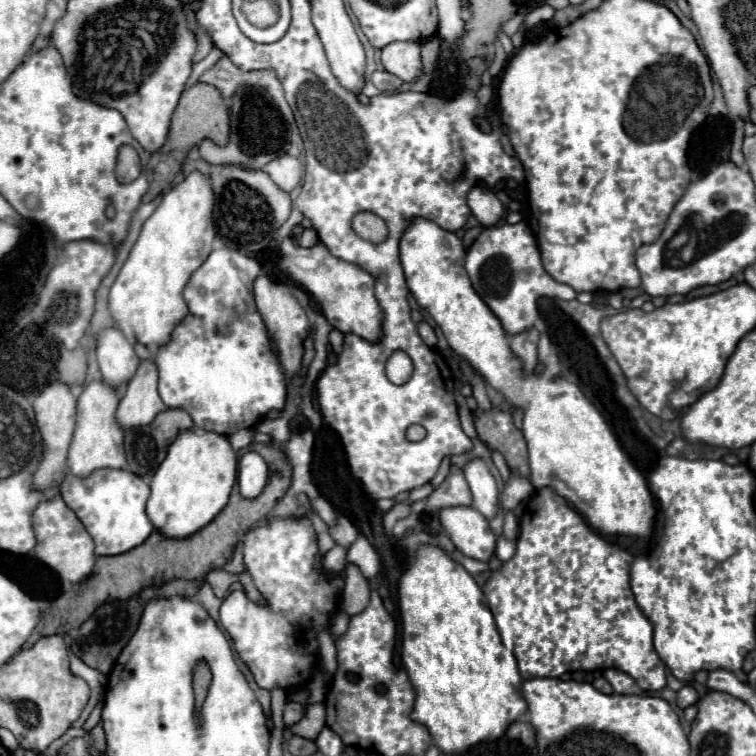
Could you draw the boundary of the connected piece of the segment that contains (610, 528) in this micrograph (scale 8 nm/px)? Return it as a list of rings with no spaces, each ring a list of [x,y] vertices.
[[[415,218],[413,224],[407,228],[407,232],[401,238],[401,264],[403,264],[405,280],[413,298],[437,322],[451,350],[459,354],[471,366],[473,372],[483,376],[483,380],[489,386],[501,392],[507,404],[523,410],[523,436],[527,440],[527,450],[529,450],[531,484],[535,488],[553,486],[553,490],[561,494],[563,498],[567,498],[587,518],[587,522],[601,534],[607,534],[607,536],[631,534],[631,536],[643,536],[643,538],[651,536],[655,506],[653,506],[653,496],[649,492],[645,476],[633,466],[633,462],[627,460],[619,442],[611,434],[605,418],[587,400],[581,388],[569,382],[561,374],[561,364],[548,334],[540,335],[539,352],[537,352],[539,364],[543,364],[543,372],[541,374],[525,372],[521,358],[517,358],[509,348],[509,338],[499,318],[491,312],[491,308],[479,298],[479,294],[471,286],[471,280],[465,272],[465,248],[461,240],[453,232],[445,232],[431,220]]]

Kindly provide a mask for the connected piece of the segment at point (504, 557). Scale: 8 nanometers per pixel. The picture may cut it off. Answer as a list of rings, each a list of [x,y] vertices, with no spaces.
[[[499,536],[499,540],[497,540],[497,558],[501,562],[507,562],[513,554],[515,554],[515,542]]]

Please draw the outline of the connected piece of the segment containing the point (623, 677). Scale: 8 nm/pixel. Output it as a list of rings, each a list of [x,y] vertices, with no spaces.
[[[609,668],[609,670],[605,670],[605,678],[609,680],[609,684],[613,686],[613,690],[617,694],[641,694],[641,690],[635,686],[635,680],[621,670]]]

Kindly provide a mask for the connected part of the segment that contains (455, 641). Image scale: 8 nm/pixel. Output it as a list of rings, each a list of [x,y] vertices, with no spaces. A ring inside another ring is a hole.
[[[421,544],[415,552],[415,562],[407,566],[399,578],[397,594],[403,626],[401,660],[417,692],[413,720],[429,728],[433,742],[443,752],[465,752],[469,744],[497,740],[511,722],[527,712],[527,704],[521,696],[523,680],[515,656],[501,642],[483,590],[441,546]]]

